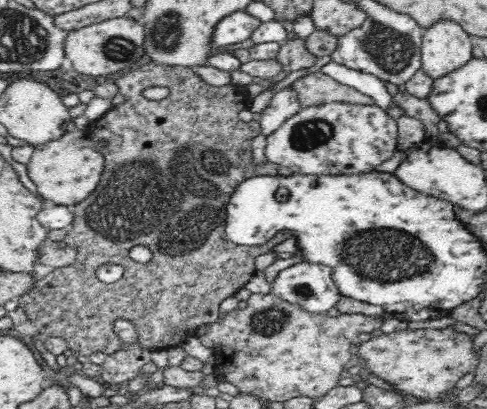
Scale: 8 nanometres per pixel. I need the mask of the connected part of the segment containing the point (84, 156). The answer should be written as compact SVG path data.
M75 129L58 140L34 146L30 162L25 165L27 174L36 185L39 196L51 200L58 206L71 208L94 192L102 176L104 158L102 153L94 149L94 143L88 139L86 132Z

